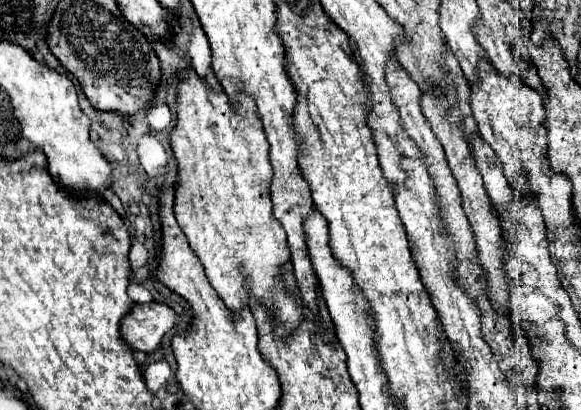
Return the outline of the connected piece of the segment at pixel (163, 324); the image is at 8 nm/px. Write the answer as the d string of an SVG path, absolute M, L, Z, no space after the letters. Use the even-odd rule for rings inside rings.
M145 303L137 305L123 319L123 337L135 351L153 353L161 347L165 333L177 327L181 317L163 303Z

